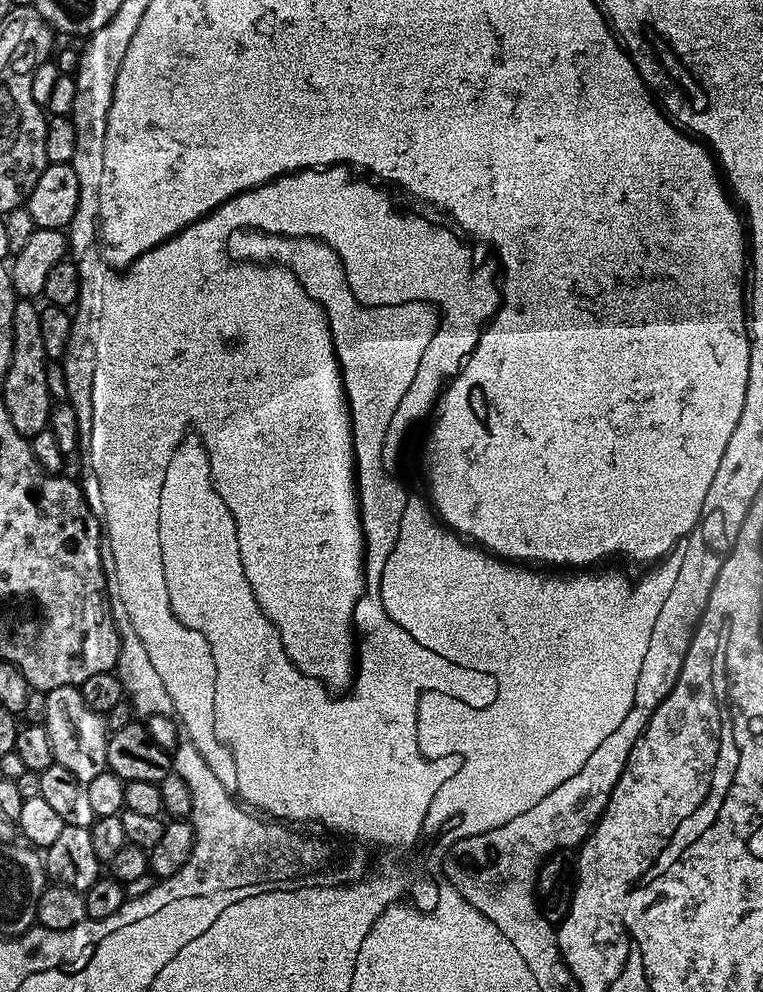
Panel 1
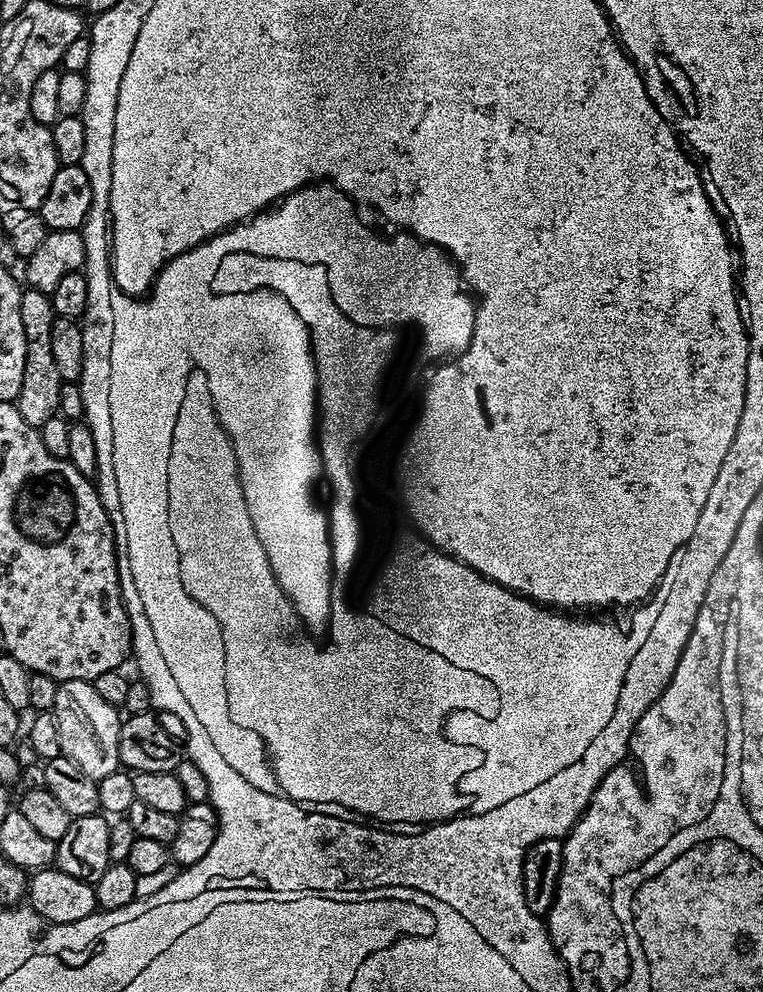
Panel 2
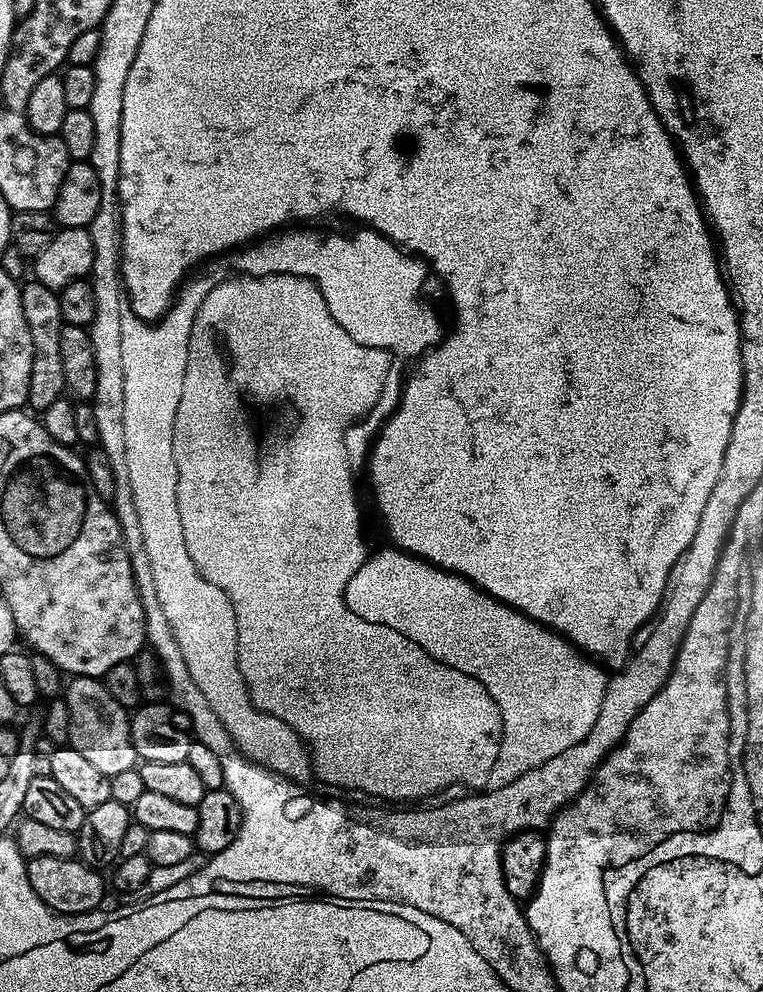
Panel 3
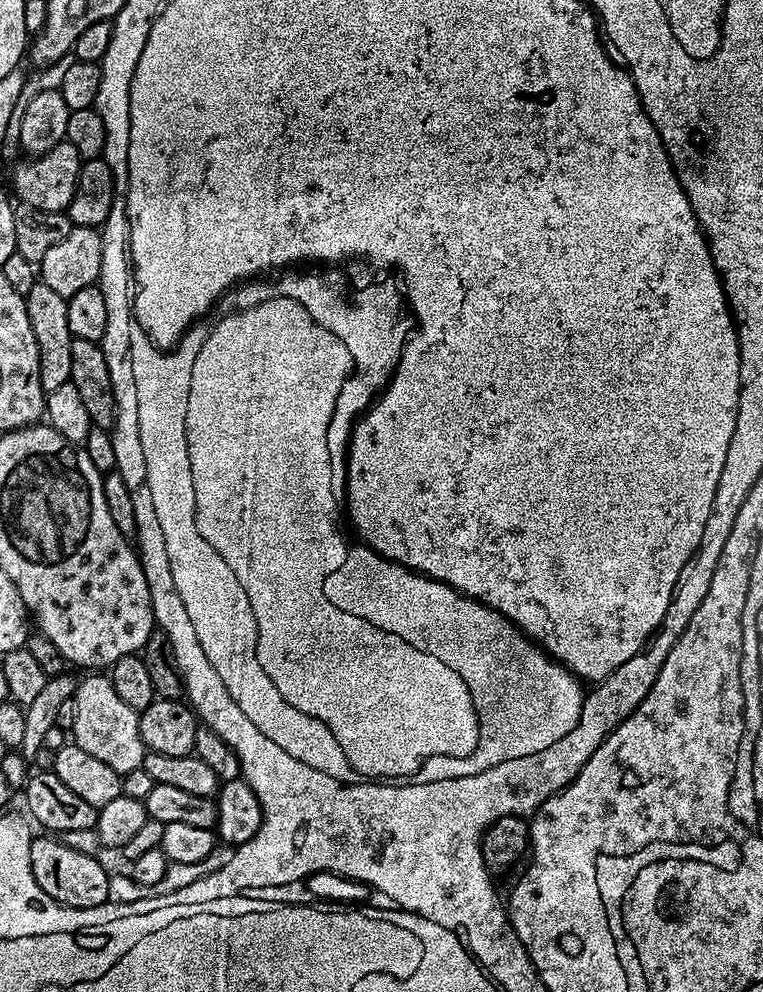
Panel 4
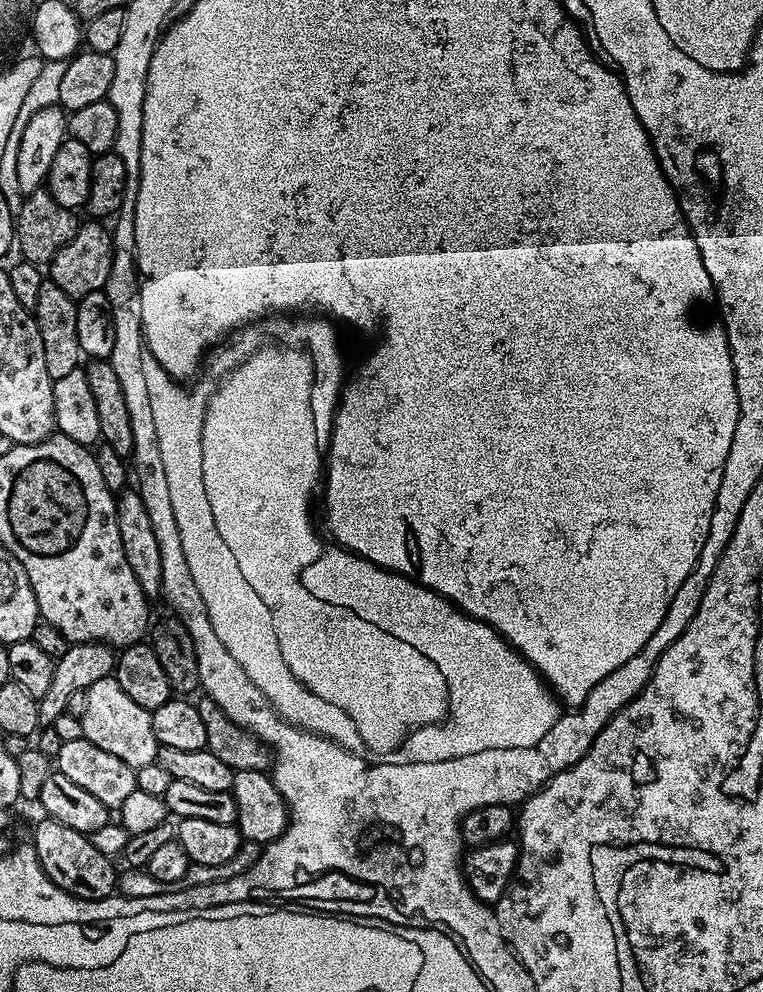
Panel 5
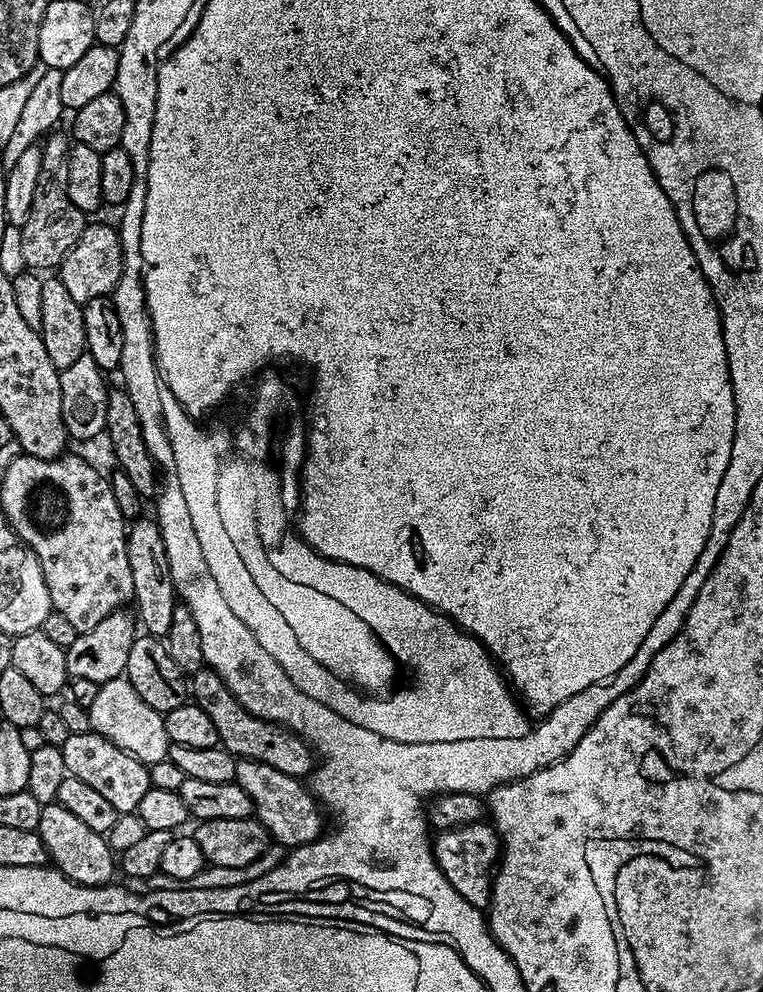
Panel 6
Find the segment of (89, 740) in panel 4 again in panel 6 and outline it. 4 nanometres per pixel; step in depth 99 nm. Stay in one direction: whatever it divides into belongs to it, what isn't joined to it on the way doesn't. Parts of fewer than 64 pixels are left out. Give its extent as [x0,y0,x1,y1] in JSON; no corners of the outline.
[87,678,168,765]

